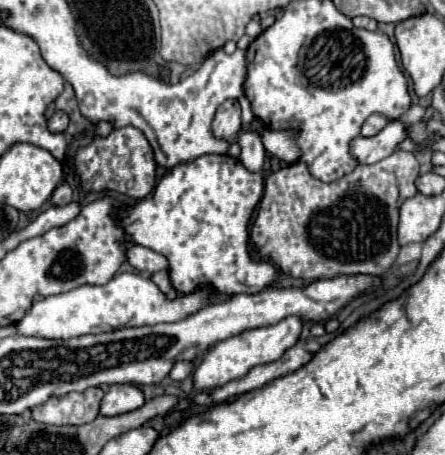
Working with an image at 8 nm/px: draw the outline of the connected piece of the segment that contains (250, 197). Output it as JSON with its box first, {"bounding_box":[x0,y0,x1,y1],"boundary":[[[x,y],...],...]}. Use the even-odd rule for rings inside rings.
{"bounding_box":[118,154,276,294],"boundary":[[[206,154],[168,170],[162,182],[156,184],[152,196],[120,210],[118,216],[132,242],[152,248],[170,260],[170,280],[178,294],[190,294],[190,290],[200,286],[214,286],[214,290],[224,294],[248,294],[264,290],[276,280],[274,266],[264,260],[254,262],[248,250],[248,222],[262,198],[262,190],[262,174],[248,172],[238,158],[228,154]]]}

